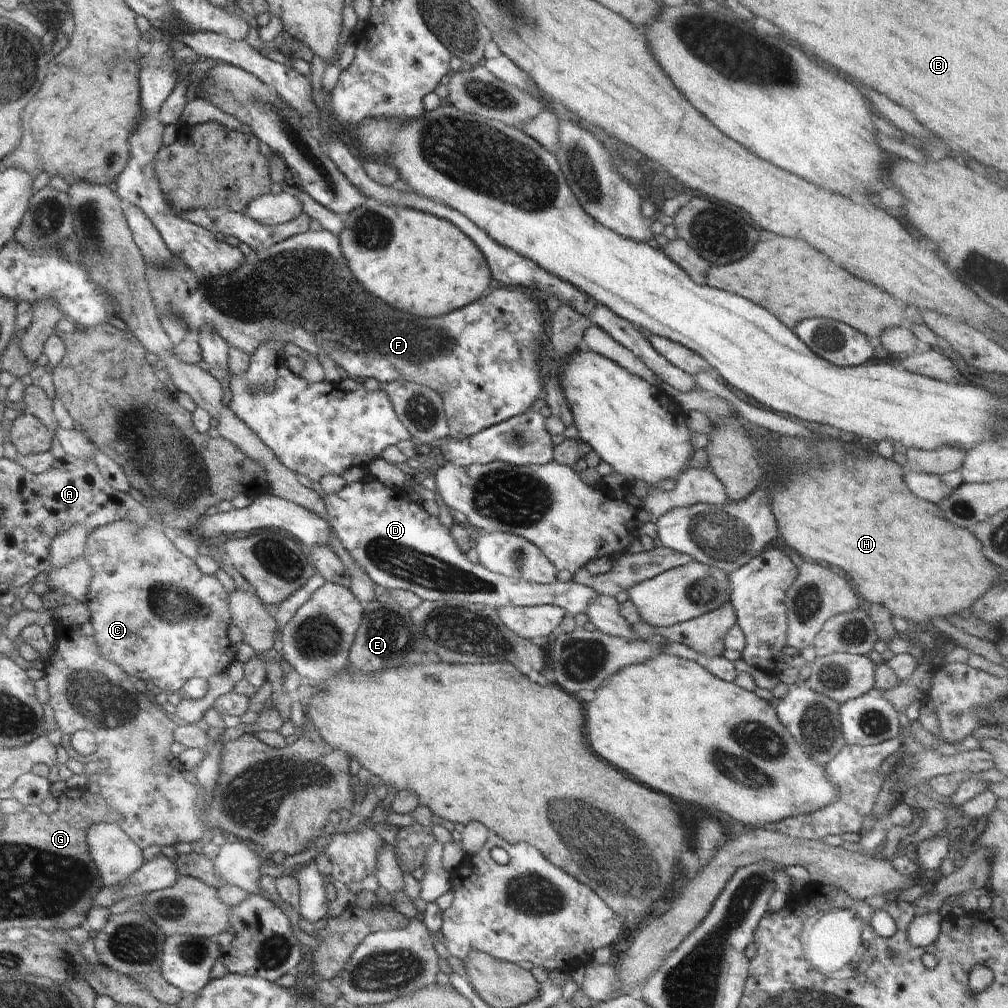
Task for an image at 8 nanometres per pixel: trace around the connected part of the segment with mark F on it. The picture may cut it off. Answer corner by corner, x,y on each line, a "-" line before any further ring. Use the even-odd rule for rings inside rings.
308,229
302,234
291,236
278,244
272,244
268,248
258,248
258,250
251,250
248,256
244,257
244,262
240,264
240,268
236,268
230,276
216,276
216,278
198,276
194,274
177,254
174,255
174,266
162,266
162,268
156,268
154,264
146,265
146,272
144,272
144,282
146,282
146,288
152,296
152,306
156,308
157,314
160,316
166,316
170,312
170,308
174,312
178,312
184,322
188,324
188,328
193,330
195,335
202,330
202,328
212,328
214,332
218,332
229,346
236,346
240,348
242,352
251,355
256,352
256,348
264,342
290,342
296,344
296,346
306,350
308,354
312,356
330,356
332,360
337,364
339,369
343,371
343,375
354,380
363,382
367,378
375,378
379,384
386,384
386,382
392,382
394,380
406,380
406,382
416,382
416,384
424,384
428,388
432,388
434,392
442,398
444,412
446,414
446,422
449,428
449,435
456,437
457,435
463,435
469,437
473,434
478,434
490,426
498,424
503,420
508,420
513,416
518,416
523,412
526,412
534,401
543,395
542,391
542,378
540,378
540,358
545,353
542,348
542,339
545,337
544,332
544,318
538,310
538,306
534,304
534,300
520,292
520,290
512,290
512,288
496,288
492,286
489,291
478,300
450,312
450,314
444,314
444,316
438,316
438,318
416,318
412,314
406,314
406,312
400,312
400,310
394,310
392,306
388,306
386,302
382,302
380,298
376,298
374,294
370,294
356,278
354,274
350,272
348,268
348,262
346,257
340,250
340,242
338,242
338,235
328,232
327,230
313,231
-
340,270
342,270
342,314
340,314

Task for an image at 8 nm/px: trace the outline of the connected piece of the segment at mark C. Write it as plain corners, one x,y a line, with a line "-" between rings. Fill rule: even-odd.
118,520
102,527
94,528
88,535
86,541
86,548
82,552
84,560
92,566
93,569
93,584
91,585
91,592
88,595
87,604
90,607
90,620
92,620
94,627
93,638
96,638
100,645
100,654
106,660
112,660
114,664
120,665
125,669
126,673
130,674
131,679
145,680
145,682
153,682
159,692
165,691
169,693
178,693
188,680
192,677
202,677
204,679
210,676
218,676
220,672
225,672
232,662
236,660
236,648
234,643
230,642
228,637
228,630
231,626
231,612
229,611
229,595
220,583
220,580
215,576
206,576
202,574
193,558
185,556
168,536
163,532
163,526
157,524
149,524
140,528
134,522
126,520

